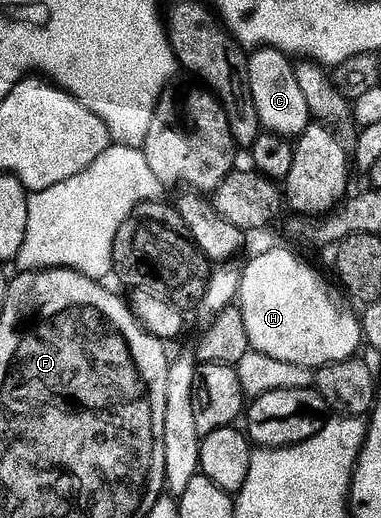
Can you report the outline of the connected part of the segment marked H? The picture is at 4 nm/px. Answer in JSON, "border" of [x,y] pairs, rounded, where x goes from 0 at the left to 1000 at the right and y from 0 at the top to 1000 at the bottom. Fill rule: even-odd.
{"border":[[[706,481],[638,512],[622,581],[661,680],[711,685],[711,693],[735,693],[743,701],[774,701],[785,708],[829,716],[853,705],[924,697],[953,672],[950,622],[940,606],[903,597],[874,575],[861,546],[759,481]]]}

